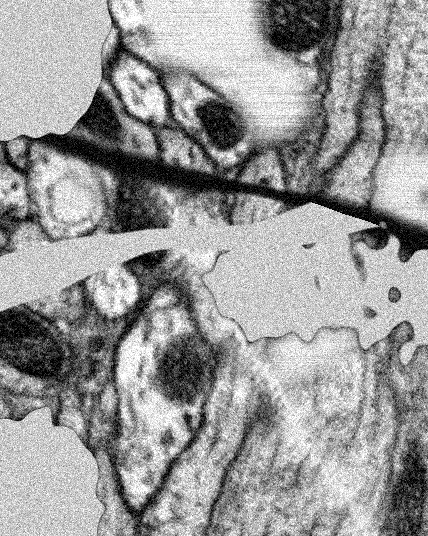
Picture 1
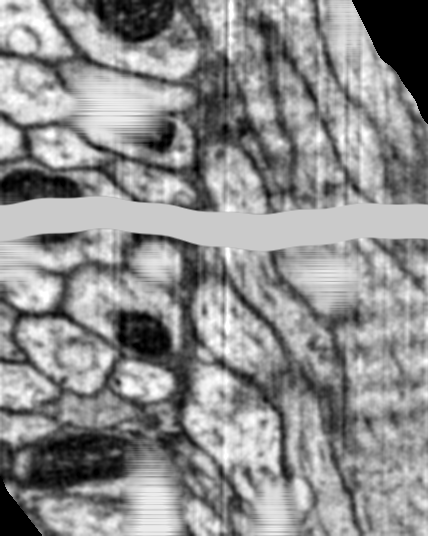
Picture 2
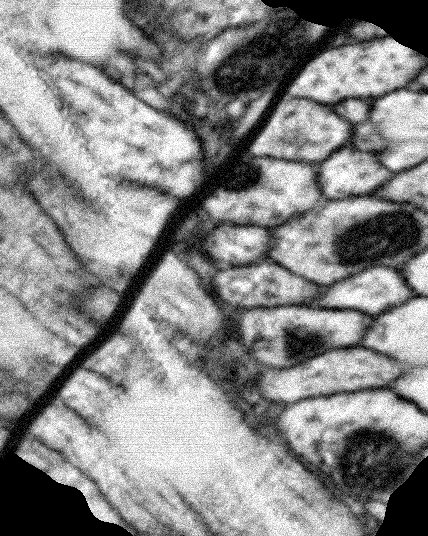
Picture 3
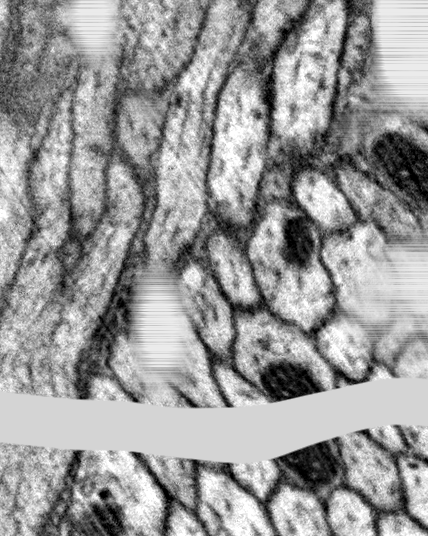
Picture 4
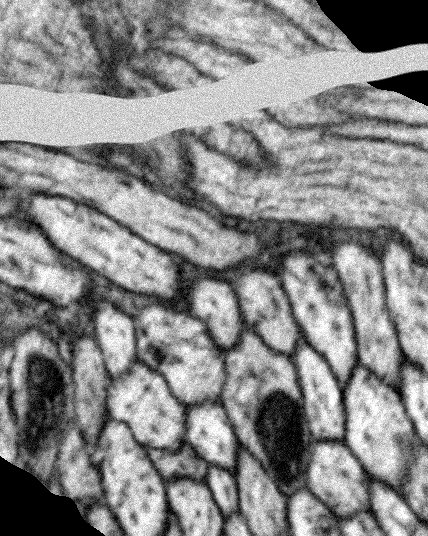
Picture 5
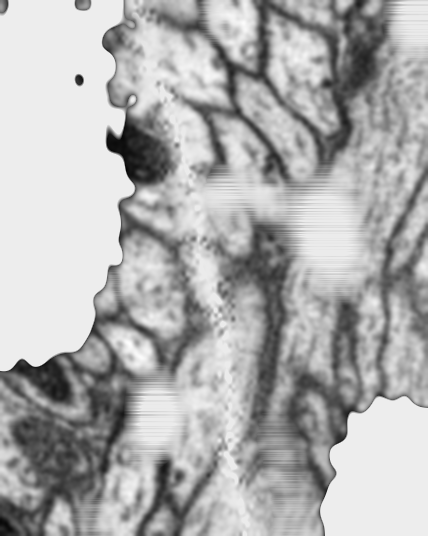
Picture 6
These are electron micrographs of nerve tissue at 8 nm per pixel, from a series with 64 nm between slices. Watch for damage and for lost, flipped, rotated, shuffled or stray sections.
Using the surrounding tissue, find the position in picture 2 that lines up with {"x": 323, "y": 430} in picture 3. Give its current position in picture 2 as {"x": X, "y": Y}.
{"x": 170, "y": 50}

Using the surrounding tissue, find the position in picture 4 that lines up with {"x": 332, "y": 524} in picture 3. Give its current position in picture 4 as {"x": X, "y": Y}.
{"x": 29, "y": 526}

